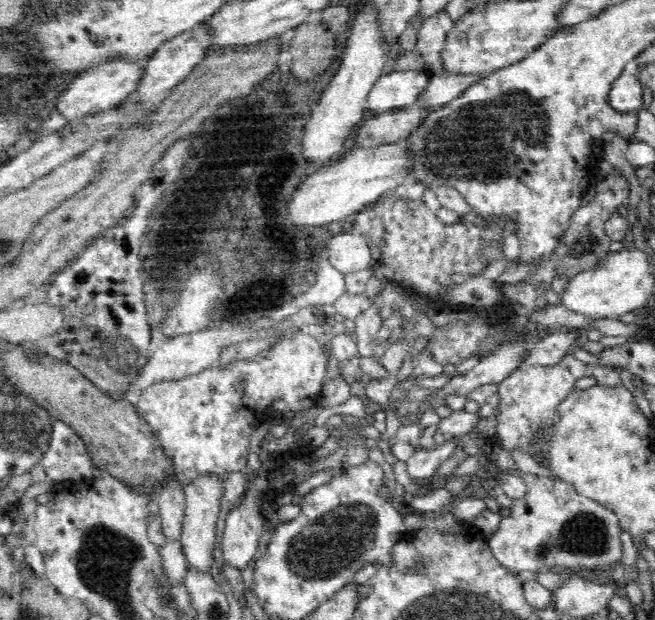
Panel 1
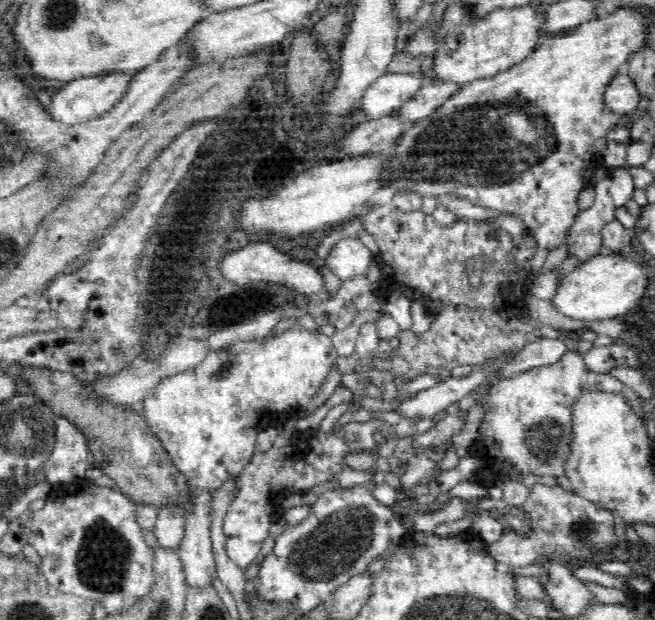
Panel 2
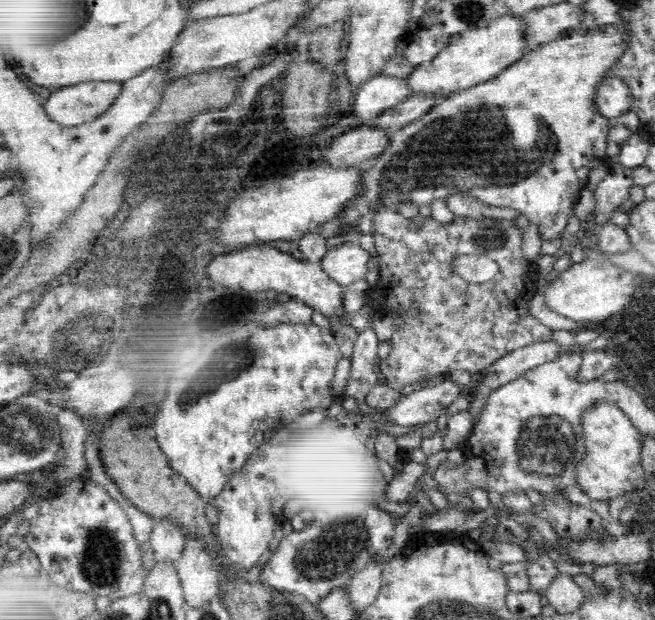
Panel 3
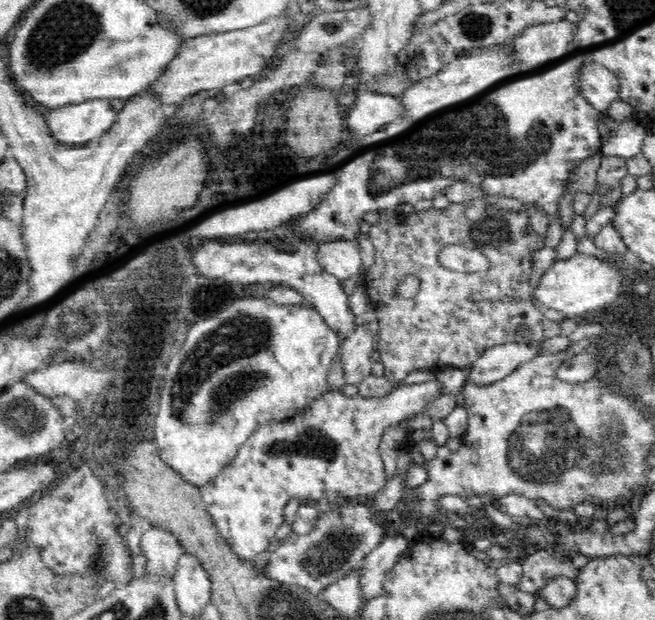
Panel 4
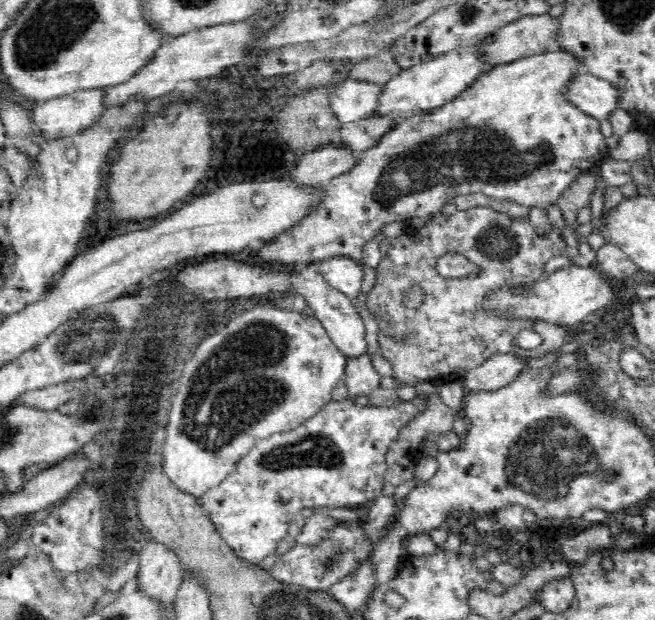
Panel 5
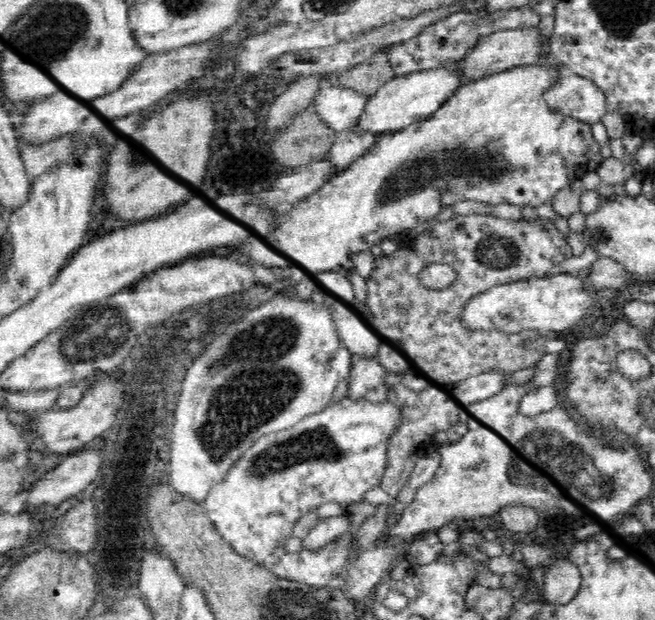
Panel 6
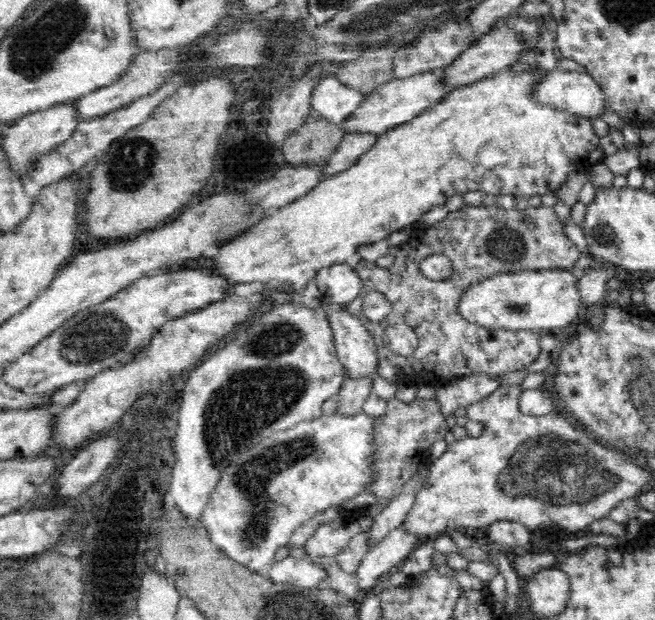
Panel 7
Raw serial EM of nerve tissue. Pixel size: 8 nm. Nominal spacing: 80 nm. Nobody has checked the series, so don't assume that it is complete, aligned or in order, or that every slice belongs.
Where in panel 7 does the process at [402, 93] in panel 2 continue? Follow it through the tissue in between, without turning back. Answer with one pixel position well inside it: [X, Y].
[331, 99]

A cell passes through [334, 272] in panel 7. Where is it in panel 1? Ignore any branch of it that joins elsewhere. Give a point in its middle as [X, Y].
[349, 253]

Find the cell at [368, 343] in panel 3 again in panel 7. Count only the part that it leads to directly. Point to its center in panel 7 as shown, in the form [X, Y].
[356, 390]

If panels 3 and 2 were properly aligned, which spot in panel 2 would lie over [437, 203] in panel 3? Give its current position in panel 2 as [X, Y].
[437, 203]

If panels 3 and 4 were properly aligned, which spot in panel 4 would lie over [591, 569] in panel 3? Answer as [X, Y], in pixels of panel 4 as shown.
[588, 564]

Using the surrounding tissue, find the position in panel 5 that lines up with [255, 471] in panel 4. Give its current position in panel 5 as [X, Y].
[259, 479]

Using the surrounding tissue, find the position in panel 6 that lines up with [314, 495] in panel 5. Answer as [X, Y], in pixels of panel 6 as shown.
[316, 492]

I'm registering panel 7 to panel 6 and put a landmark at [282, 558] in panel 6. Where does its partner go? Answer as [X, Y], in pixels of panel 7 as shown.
[280, 561]

